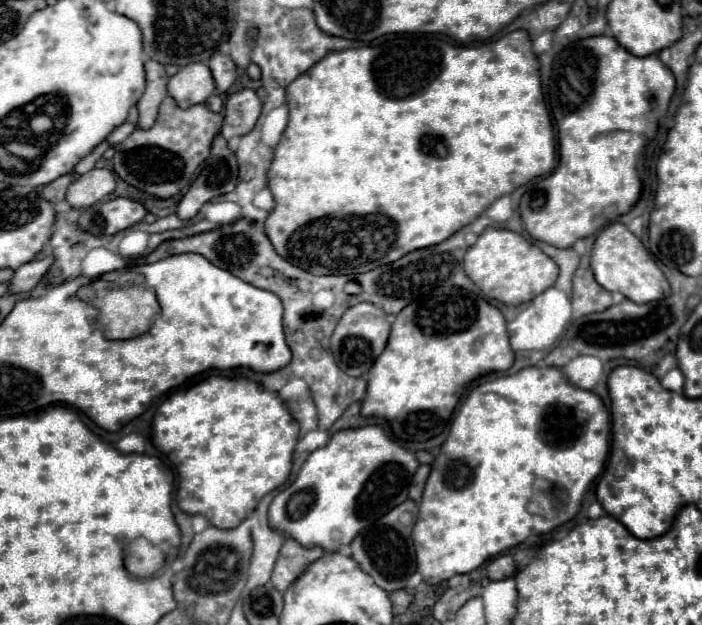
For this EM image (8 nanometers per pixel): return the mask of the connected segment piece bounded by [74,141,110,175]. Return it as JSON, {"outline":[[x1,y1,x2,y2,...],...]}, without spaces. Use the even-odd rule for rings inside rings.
{"outline":[[104,141,102,145,100,145,100,147,98,147,98,149,94,151,94,153,90,153,90,155,86,155,86,157,84,157,84,159,82,159,82,161,80,161,80,163,78,163,76,167,74,167,74,171,82,175,82,173,88,173,90,169,94,169,94,165,96,165,96,161,98,161,98,159,102,157,102,153,104,153,104,151,106,151,106,149,110,147,110,145,106,143,106,141],[102,145,104,145,104,147,102,147],[102,149,104,149,104,151,102,151]]}

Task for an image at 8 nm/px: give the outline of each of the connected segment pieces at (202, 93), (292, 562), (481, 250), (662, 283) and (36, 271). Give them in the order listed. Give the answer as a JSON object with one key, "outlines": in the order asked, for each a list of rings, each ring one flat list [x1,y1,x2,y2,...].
{"outlines":[[[190,63,168,81,168,95,172,95,180,107,204,103,212,93,216,93,216,85,204,63]],[[286,539,282,549,280,549,280,555,274,563,274,571,272,571,272,577,270,577,270,583,280,591,284,593,290,583,310,565,314,563,316,559,320,559,324,555,324,551,320,547,312,547,312,549,304,549,302,545,298,545,294,539]],[[488,227,466,251,464,273,476,283,476,287,484,293,486,299,494,299,504,305,520,305,554,285,556,263,552,263,548,255,544,255,522,235,506,229]],[[612,223,604,227,594,241,592,249,592,261,590,267,594,271,596,281,608,289,608,291,620,291,624,297,628,297,634,303,650,303,660,301,670,295,670,283,666,281,660,267,654,263,648,249,642,245,642,241,628,231,622,223]],[[44,257,44,259,24,263,20,269,16,269,14,279,10,281,10,293,30,291,44,277,44,273,50,269,52,263,54,263,54,257]]]}

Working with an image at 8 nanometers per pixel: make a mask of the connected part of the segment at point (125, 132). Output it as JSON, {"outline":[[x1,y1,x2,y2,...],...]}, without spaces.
{"outline":[[122,123,120,127,116,127,116,131,112,131,112,135,106,139,110,145,118,145,118,143,122,143,132,131,136,129,136,125,132,125,132,123]]}

